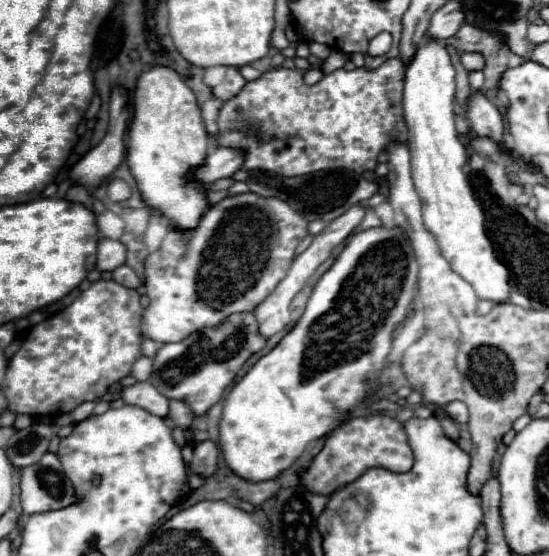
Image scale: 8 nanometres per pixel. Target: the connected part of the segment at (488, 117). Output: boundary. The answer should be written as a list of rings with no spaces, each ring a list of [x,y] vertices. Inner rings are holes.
[[[482,90],[472,92],[468,96],[466,118],[468,118],[476,136],[486,136],[494,144],[502,144],[502,130],[504,130],[502,116]]]

